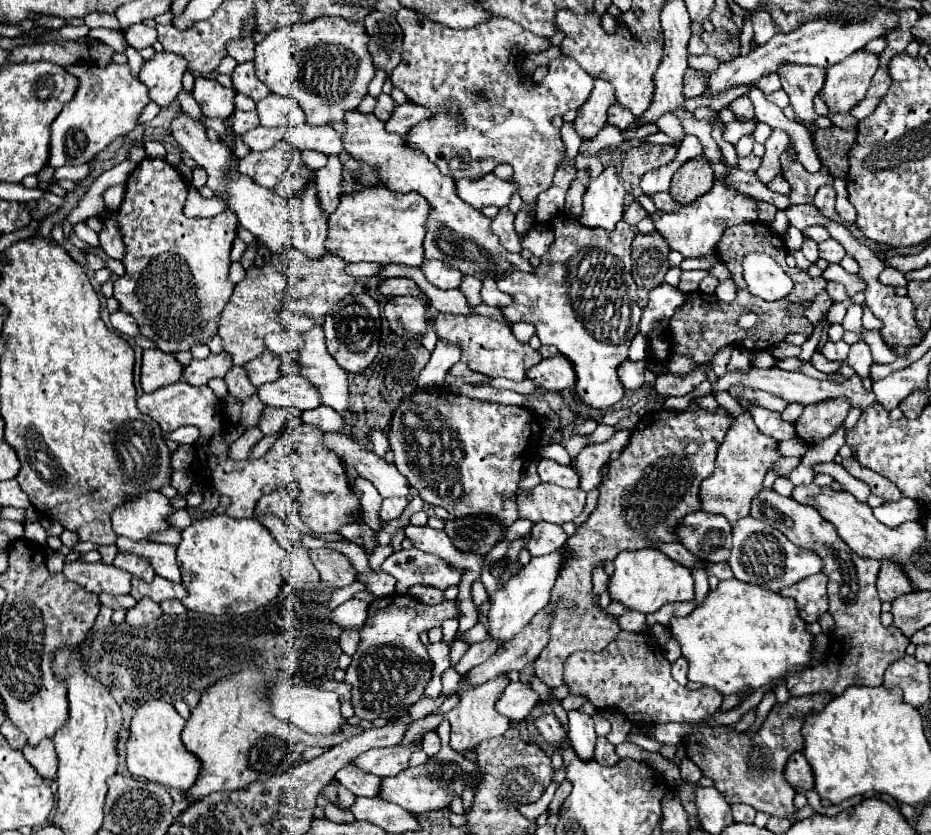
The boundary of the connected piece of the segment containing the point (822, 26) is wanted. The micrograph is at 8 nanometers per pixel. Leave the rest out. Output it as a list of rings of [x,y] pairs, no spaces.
[[[880,5],[872,17],[868,17],[864,21],[856,21],[856,23],[848,23],[848,21],[840,23],[840,21],[828,21],[828,19],[808,21],[790,33],[776,33],[768,43],[760,45],[758,49],[754,49],[752,53],[748,53],[744,57],[732,59],[730,63],[720,63],[720,67],[714,73],[708,73],[706,93],[720,93],[734,85],[752,83],[752,81],[760,79],[762,73],[774,73],[778,69],[778,65],[782,65],[782,63],[830,67],[834,63],[846,59],[854,51],[862,49],[868,41],[872,41],[880,35],[886,35],[886,33],[894,31],[896,27],[898,27],[898,15],[894,9],[890,9],[886,5]]]

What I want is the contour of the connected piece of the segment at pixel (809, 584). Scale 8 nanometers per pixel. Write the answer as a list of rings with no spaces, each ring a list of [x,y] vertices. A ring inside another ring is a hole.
[[[822,573],[810,575],[810,577],[806,577],[806,579],[802,579],[800,583],[792,585],[792,587],[784,587],[784,589],[780,591],[780,595],[792,597],[792,599],[796,601],[798,615],[800,615],[800,619],[804,619],[806,623],[818,621],[818,617],[828,611],[826,575],[822,575]]]

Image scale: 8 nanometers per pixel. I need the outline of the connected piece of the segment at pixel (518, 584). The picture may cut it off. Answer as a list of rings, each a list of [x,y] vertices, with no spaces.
[[[554,551],[554,553],[542,555],[542,557],[532,557],[532,561],[526,567],[522,567],[518,571],[518,575],[514,575],[514,579],[506,581],[506,583],[492,577],[492,573],[488,569],[488,561],[486,561],[482,567],[480,581],[484,583],[484,587],[490,595],[490,603],[492,603],[490,611],[488,611],[488,633],[500,641],[510,641],[514,635],[518,635],[518,631],[522,631],[522,627],[526,627],[526,623],[530,623],[530,619],[546,603],[550,603],[552,587],[566,561],[568,559],[562,551]]]

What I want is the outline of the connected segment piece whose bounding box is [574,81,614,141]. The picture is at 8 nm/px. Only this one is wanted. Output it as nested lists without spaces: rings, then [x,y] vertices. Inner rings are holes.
[[[594,81],[590,99],[578,109],[578,117],[574,119],[574,129],[582,141],[594,139],[600,133],[606,125],[606,111],[610,105],[614,105],[614,89],[610,83]]]

